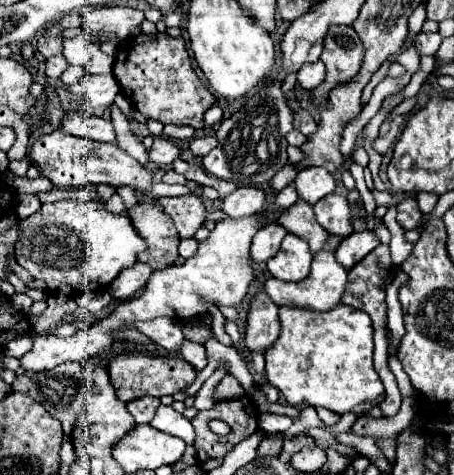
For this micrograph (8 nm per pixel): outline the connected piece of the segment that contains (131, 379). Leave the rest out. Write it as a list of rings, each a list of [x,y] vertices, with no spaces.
[[[121,353],[109,363],[107,371],[109,371],[111,383],[117,391],[117,397],[123,403],[135,401],[135,399],[145,397],[145,395],[153,395],[153,397],[175,395],[175,393],[187,389],[197,375],[197,371],[179,357],[167,357],[165,359],[165,357],[151,357],[145,353]]]

